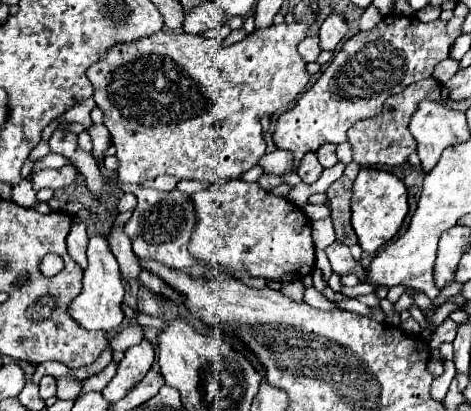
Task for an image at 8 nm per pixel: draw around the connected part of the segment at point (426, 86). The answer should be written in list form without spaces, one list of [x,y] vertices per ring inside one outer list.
[[[423,79],[417,81],[415,85],[409,85],[403,93],[399,95],[391,95],[385,105],[383,111],[379,115],[375,115],[373,119],[363,119],[359,123],[355,123],[349,129],[349,143],[353,147],[353,161],[369,167],[369,165],[401,165],[407,161],[407,157],[415,151],[415,139],[409,133],[409,119],[415,113],[419,101],[423,99],[437,99],[439,97],[439,87],[433,85],[433,79]]]

